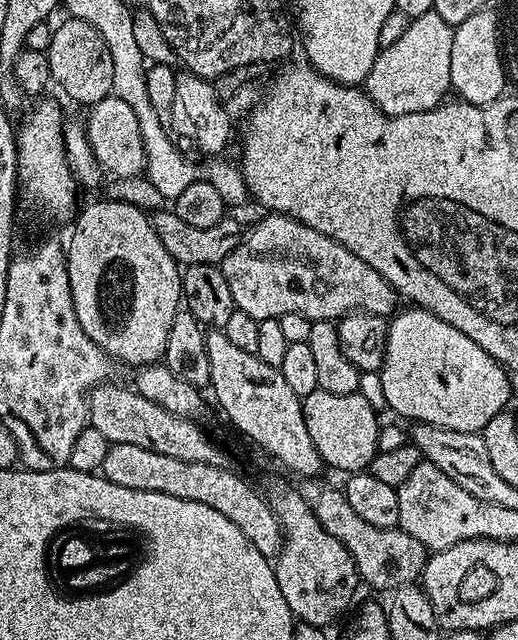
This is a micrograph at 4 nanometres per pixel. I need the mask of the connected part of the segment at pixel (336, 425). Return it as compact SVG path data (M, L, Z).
M317 389L303 396L302 402L310 441L314 441L314 449L318 449L325 464L343 473L365 470L377 453L382 423L376 420L376 411L364 393L326 393Z

